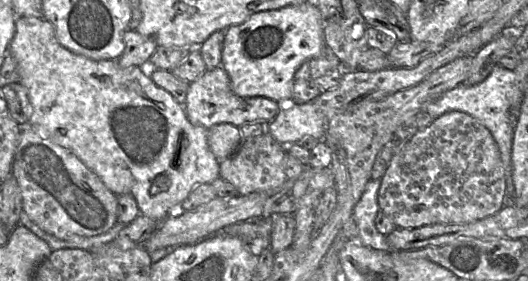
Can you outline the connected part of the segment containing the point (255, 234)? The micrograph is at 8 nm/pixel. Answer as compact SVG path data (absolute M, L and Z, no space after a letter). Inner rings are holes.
M266 218L229 225L220 233L239 238L252 254L261 255L270 248L272 224Z

